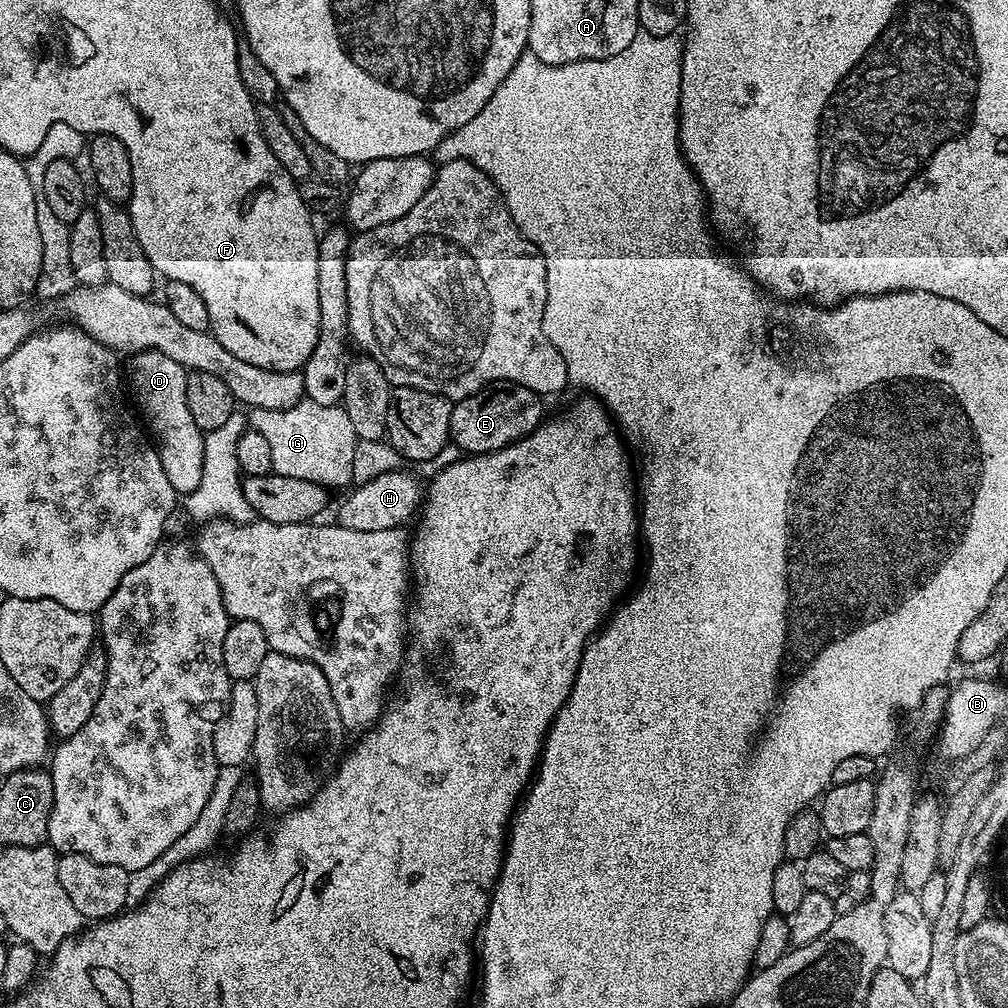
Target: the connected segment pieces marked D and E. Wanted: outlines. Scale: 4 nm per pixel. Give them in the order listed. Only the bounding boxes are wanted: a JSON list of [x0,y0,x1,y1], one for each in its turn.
[[126,352,204,494],[450,384,545,456]]

